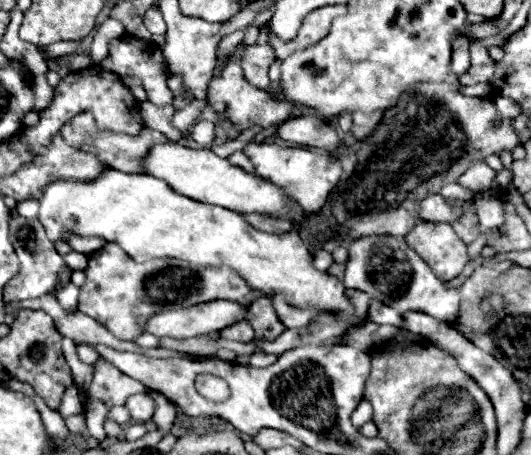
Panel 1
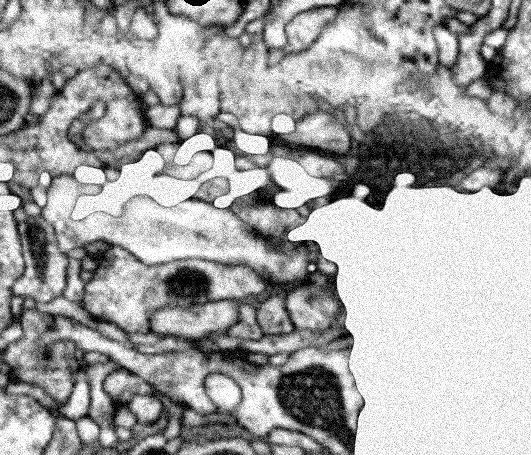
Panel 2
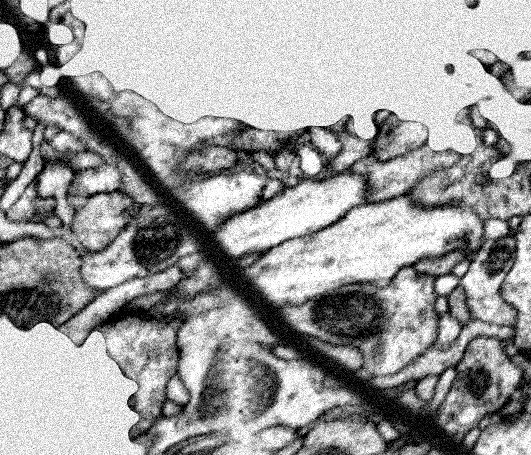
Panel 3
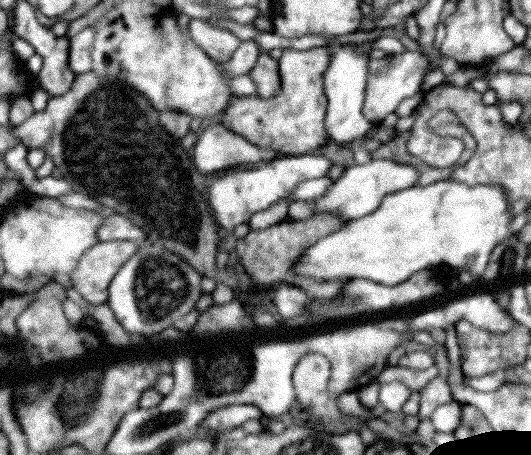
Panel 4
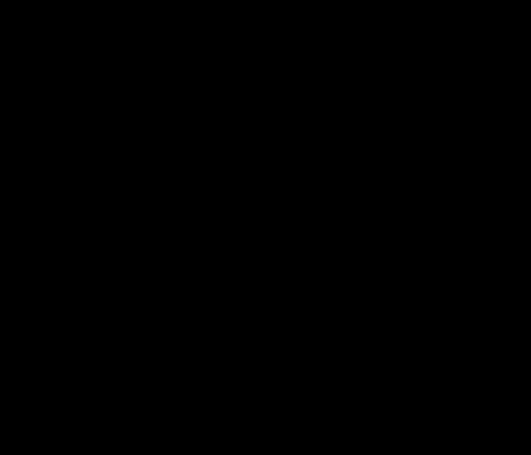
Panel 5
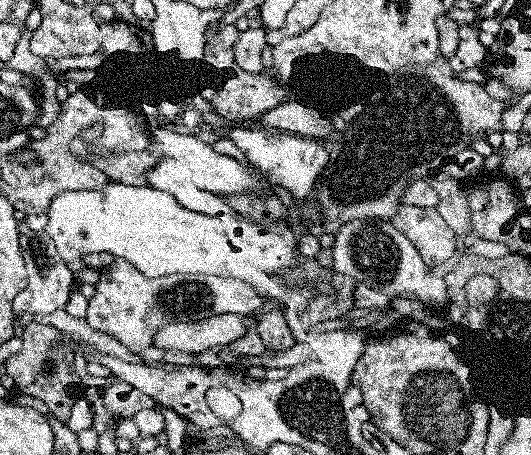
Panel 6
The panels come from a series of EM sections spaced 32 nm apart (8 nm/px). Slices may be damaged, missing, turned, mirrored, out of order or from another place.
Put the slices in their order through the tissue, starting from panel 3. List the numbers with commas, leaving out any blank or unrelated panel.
3, 1, 6, 2, 4

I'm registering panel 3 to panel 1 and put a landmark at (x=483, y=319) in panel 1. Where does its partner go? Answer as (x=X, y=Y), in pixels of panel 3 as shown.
(x=58, y=293)

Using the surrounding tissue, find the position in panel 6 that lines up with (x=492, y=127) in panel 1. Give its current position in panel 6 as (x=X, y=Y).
(x=481, y=113)

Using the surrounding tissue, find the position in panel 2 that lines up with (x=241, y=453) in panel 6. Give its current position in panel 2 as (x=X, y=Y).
(x=239, y=440)

